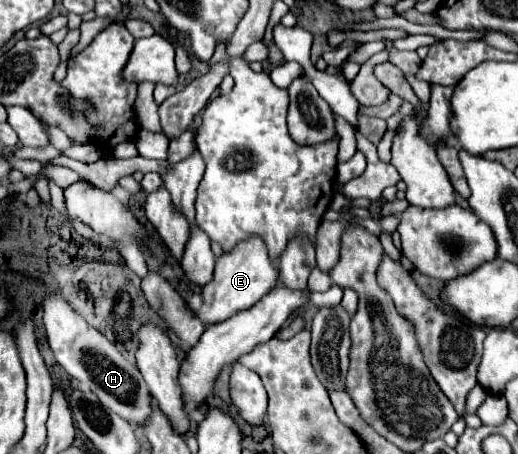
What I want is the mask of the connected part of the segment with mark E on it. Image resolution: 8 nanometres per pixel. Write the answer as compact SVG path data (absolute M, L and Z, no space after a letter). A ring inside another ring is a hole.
M252 237L244 243L240 243L240 247L232 249L230 253L224 253L214 267L214 277L212 281L208 281L202 291L202 305L198 309L194 309L196 317L200 317L200 321L208 327L208 325L216 325L220 321L230 319L232 315L250 309L254 303L258 303L274 285L278 279L278 269L276 265L268 259L268 251L264 241L260 241L258 237Z

